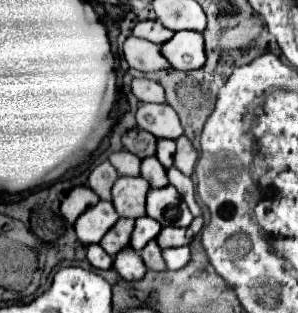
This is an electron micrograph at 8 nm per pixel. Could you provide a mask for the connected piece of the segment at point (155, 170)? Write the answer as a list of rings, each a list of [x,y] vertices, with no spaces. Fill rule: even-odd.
[[[148,156],[142,160],[140,176],[144,176],[152,188],[162,188],[168,184],[166,168],[160,164],[160,160],[156,160],[156,156]]]

